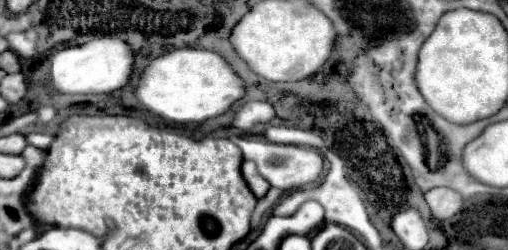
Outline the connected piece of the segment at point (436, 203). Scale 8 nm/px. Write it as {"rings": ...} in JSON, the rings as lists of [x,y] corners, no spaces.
{"rings":[[[435,187],[431,191],[425,193],[425,199],[431,207],[431,213],[435,219],[449,219],[453,217],[455,213],[461,211],[461,205],[463,205],[463,197],[449,189],[449,187]]]}

